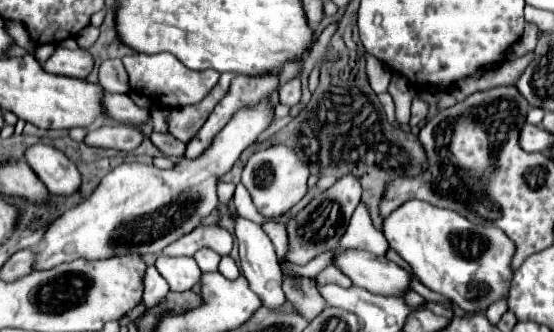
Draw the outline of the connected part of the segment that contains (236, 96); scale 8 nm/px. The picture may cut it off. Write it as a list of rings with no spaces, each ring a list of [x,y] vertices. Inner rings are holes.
[[[247,75],[235,77],[229,93],[217,103],[217,107],[213,109],[213,113],[209,115],[205,125],[187,143],[183,157],[195,159],[197,155],[201,155],[211,145],[213,137],[221,131],[221,127],[227,125],[233,111],[237,111],[245,105],[257,103],[261,97],[271,95],[277,87],[279,87],[279,75],[261,75],[261,79],[253,79],[253,77],[247,77]]]

